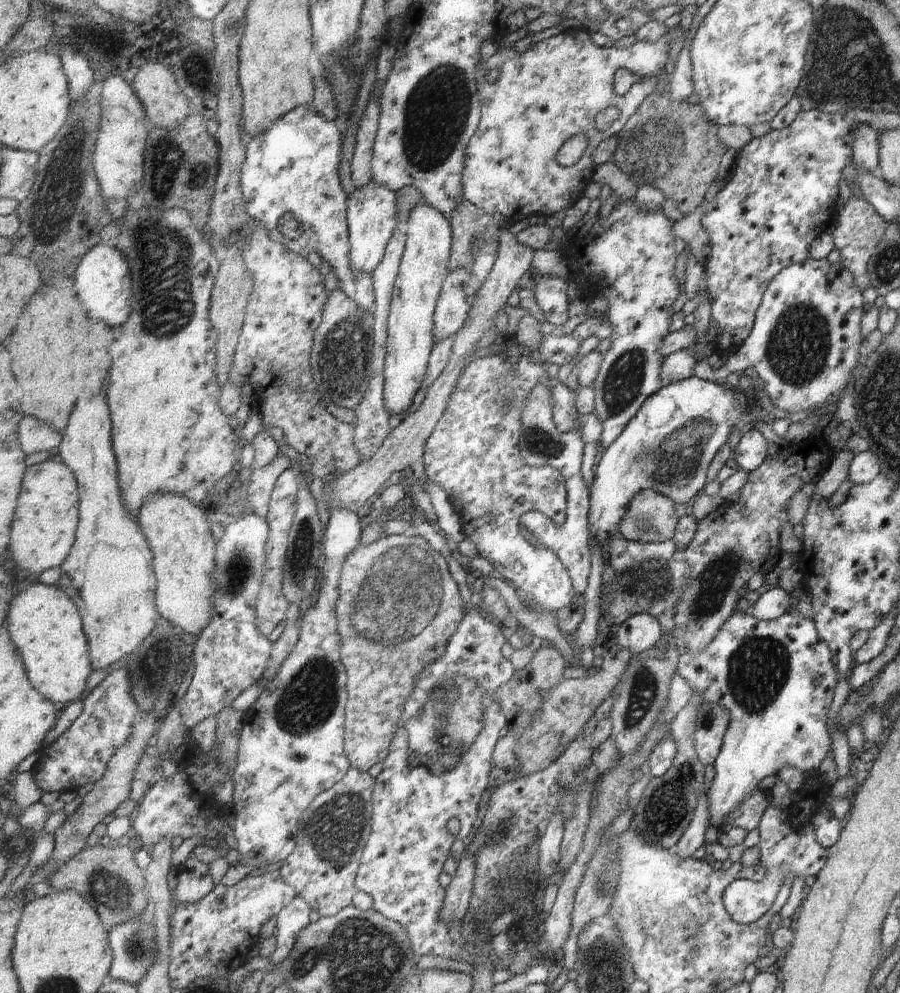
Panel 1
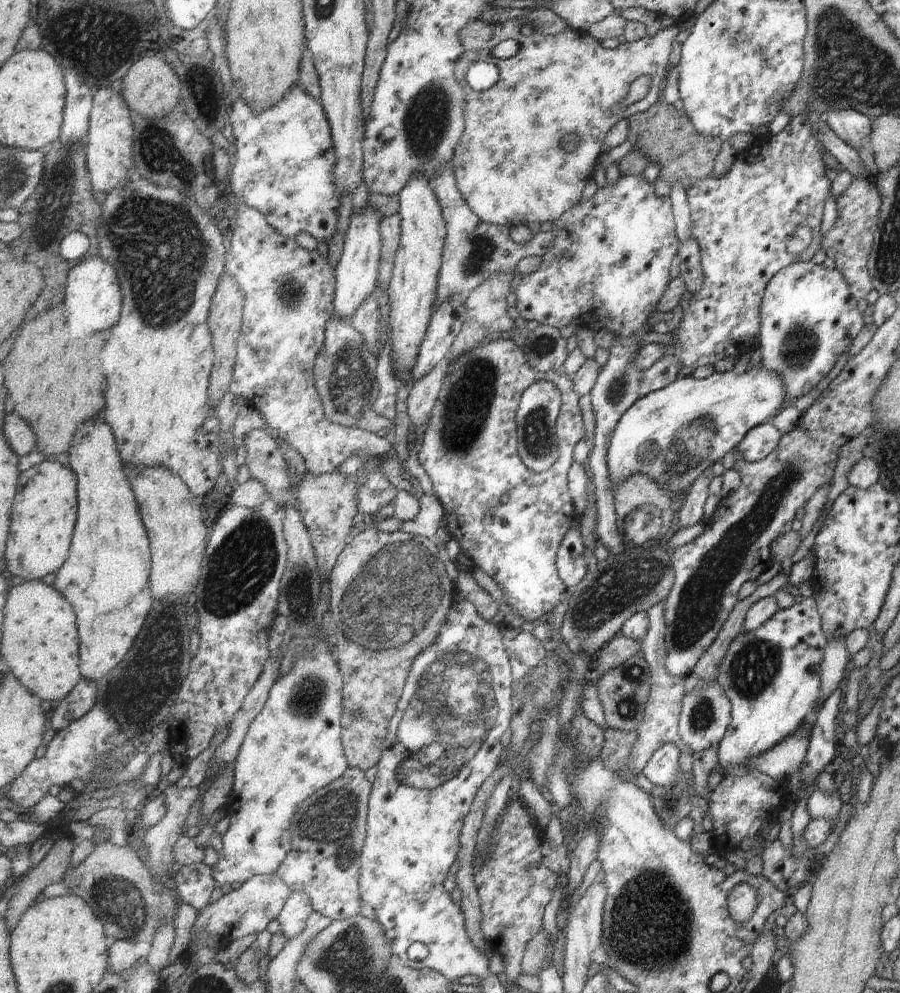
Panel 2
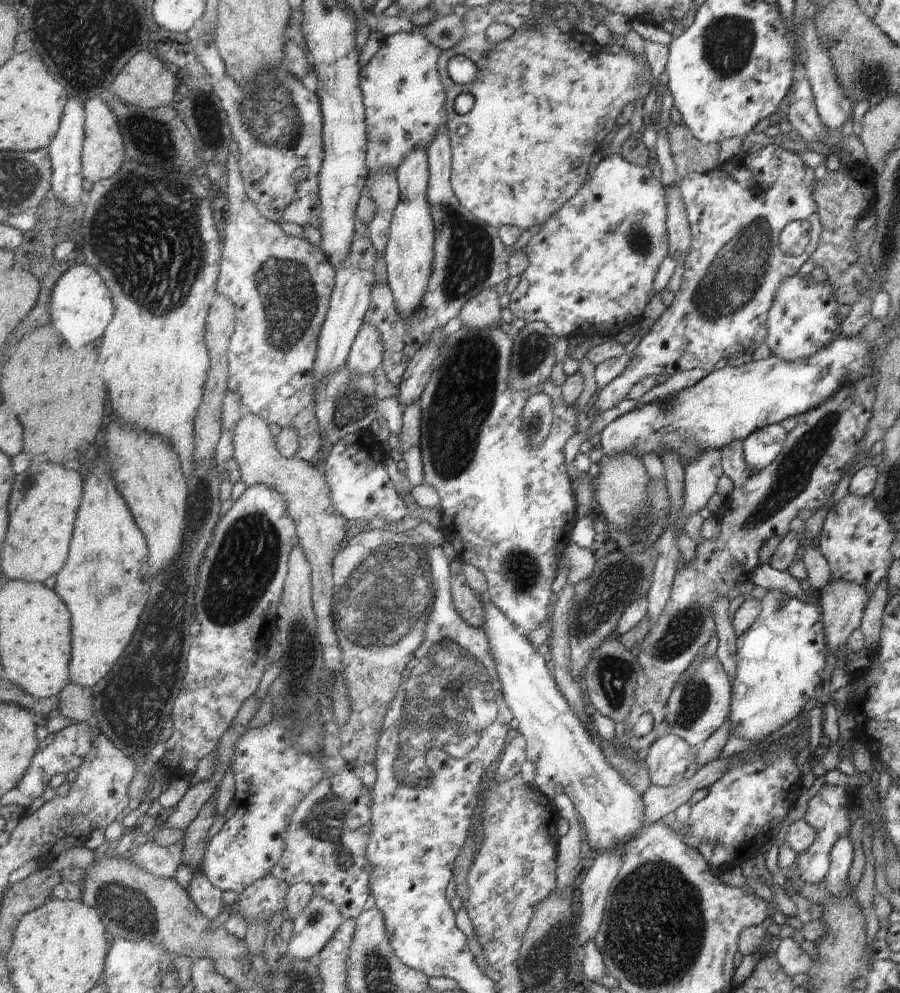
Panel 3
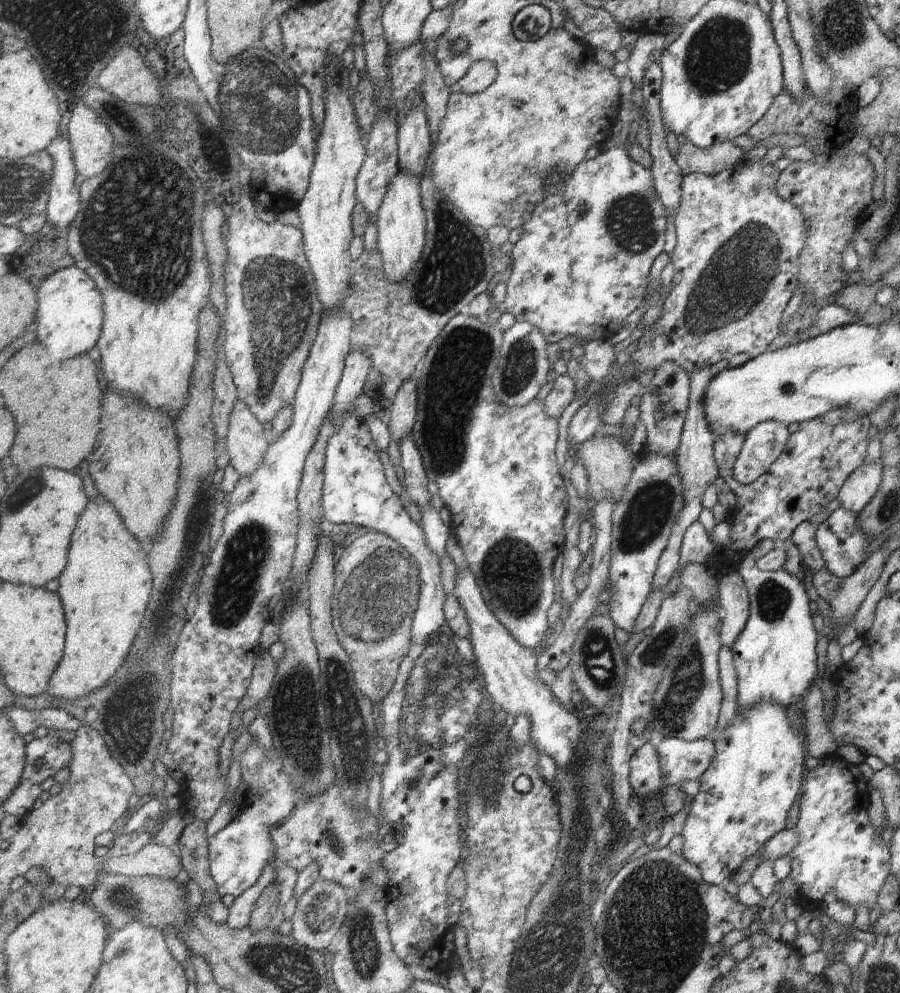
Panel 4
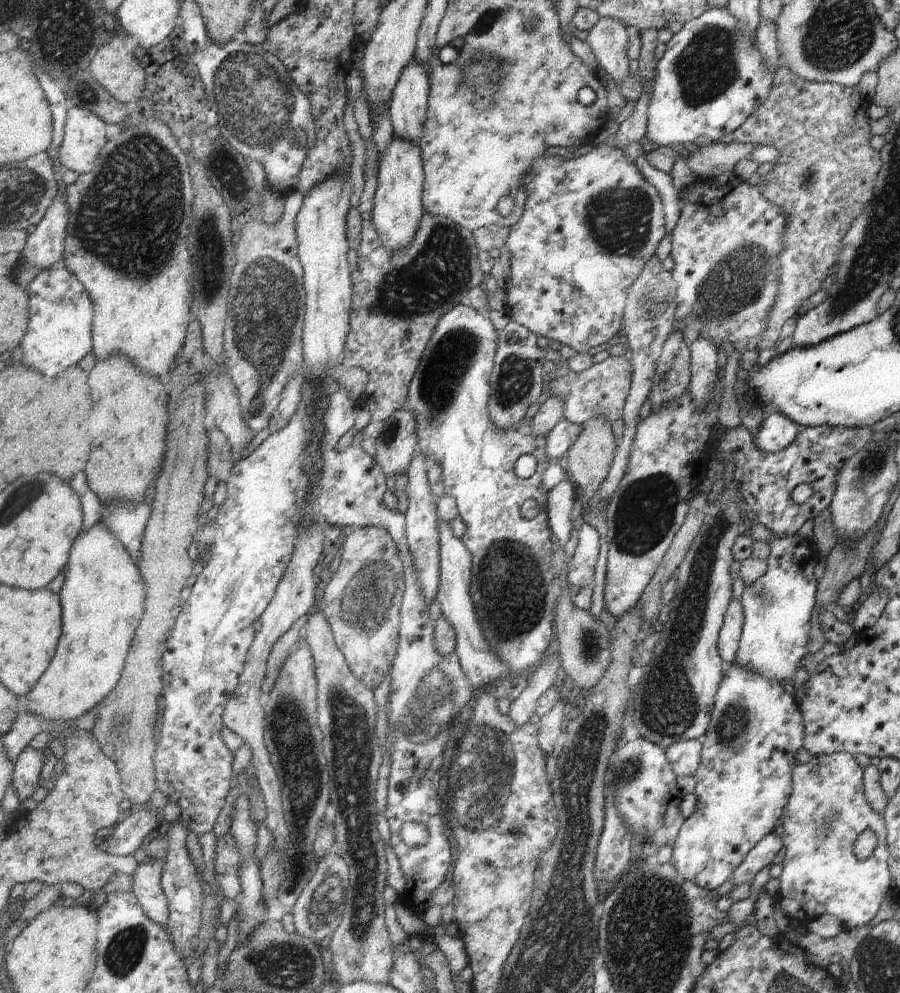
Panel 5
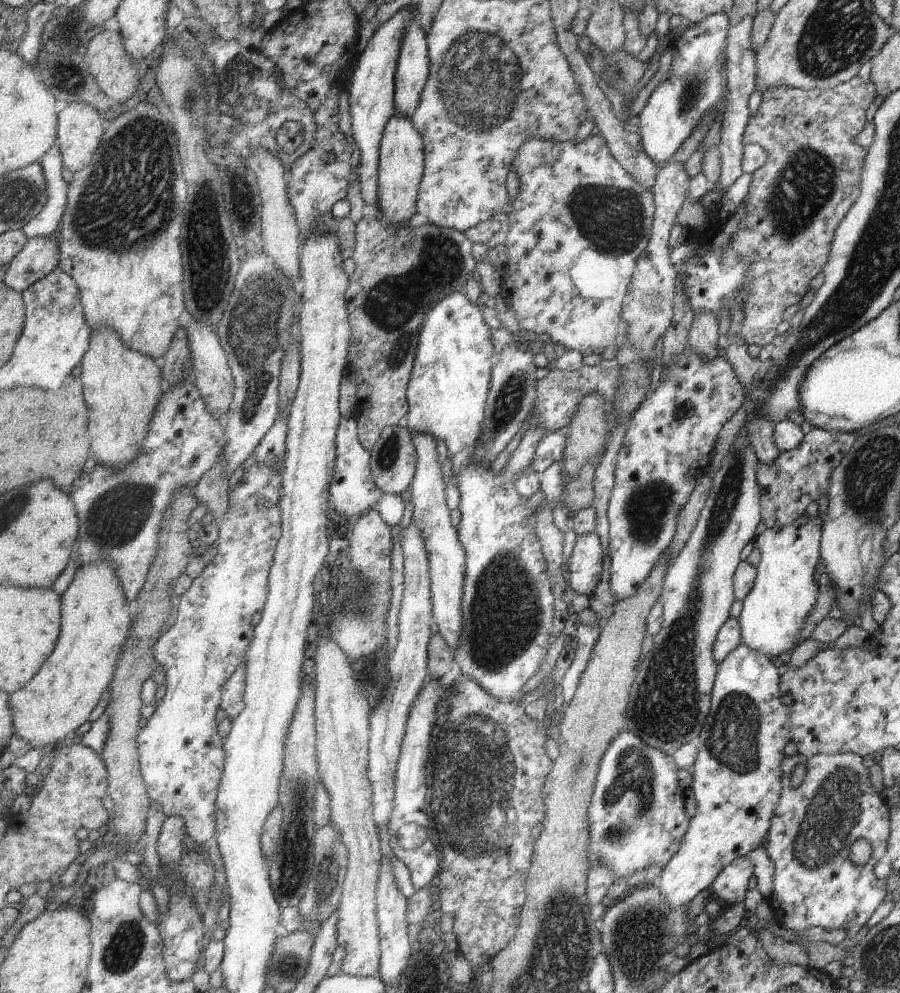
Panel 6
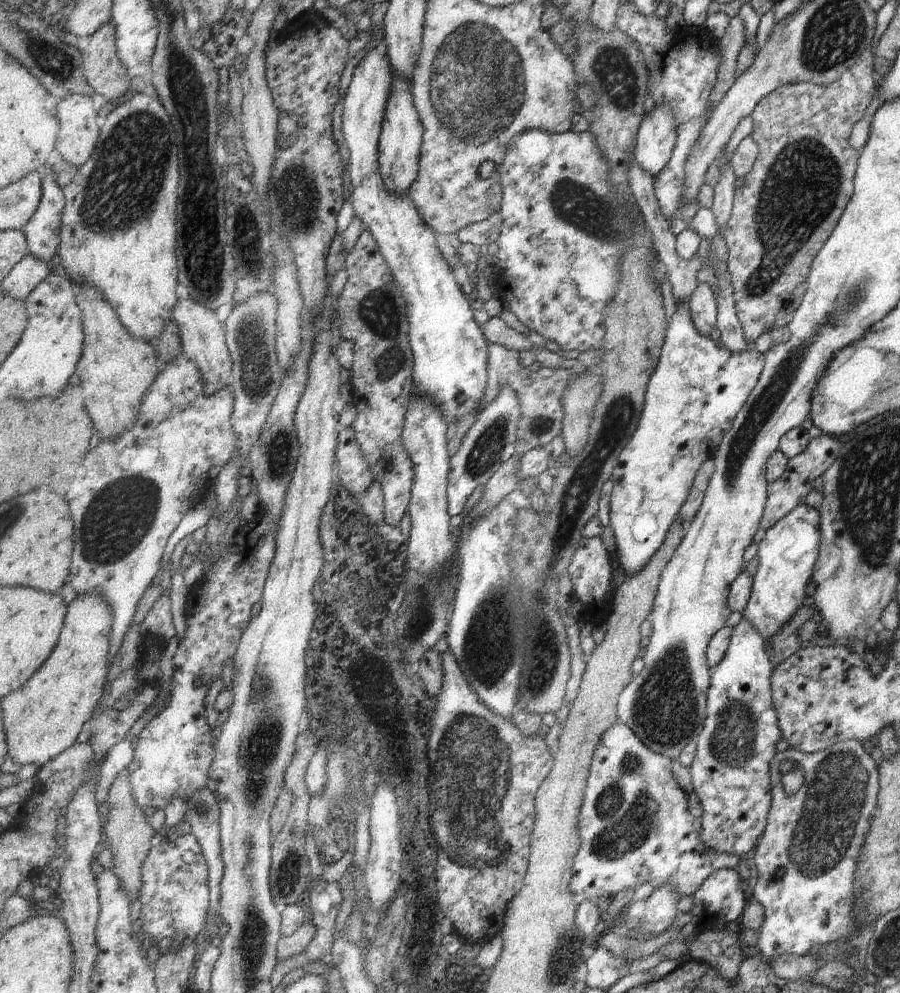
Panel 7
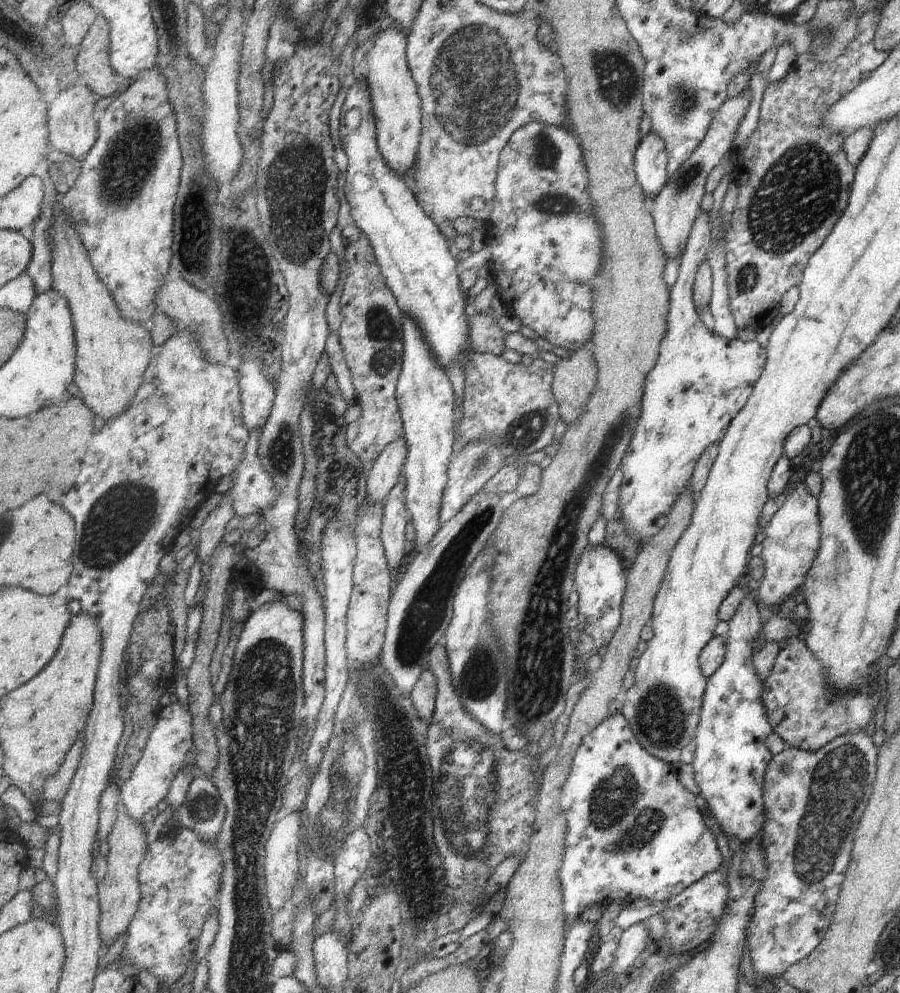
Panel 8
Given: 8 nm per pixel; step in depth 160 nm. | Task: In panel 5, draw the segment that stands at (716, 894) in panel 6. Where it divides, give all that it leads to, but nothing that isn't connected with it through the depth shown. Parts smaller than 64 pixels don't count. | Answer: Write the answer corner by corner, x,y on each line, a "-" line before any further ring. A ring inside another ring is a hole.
771,832
766,834
752,848
751,852
745,856
741,864
732,872
732,876
728,879
737,886
743,882
752,882
753,876
765,868
770,866
771,860
775,858
775,854
781,850
782,844
780,838

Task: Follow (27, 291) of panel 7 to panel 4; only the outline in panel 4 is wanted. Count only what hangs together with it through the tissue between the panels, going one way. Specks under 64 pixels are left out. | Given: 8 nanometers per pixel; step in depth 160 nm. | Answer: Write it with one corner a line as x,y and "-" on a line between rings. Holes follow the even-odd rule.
60,134
60,137
49,146
48,152
55,166
46,215
53,226
65,228
77,218
81,208
79,187
75,184
78,172
69,137

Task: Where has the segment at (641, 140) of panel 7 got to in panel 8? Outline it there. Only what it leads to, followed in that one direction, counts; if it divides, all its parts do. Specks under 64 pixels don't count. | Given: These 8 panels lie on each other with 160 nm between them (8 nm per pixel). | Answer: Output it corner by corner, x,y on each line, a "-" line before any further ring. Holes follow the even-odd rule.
650,131
637,150
636,174
647,199
656,199
666,186
669,154
663,138

